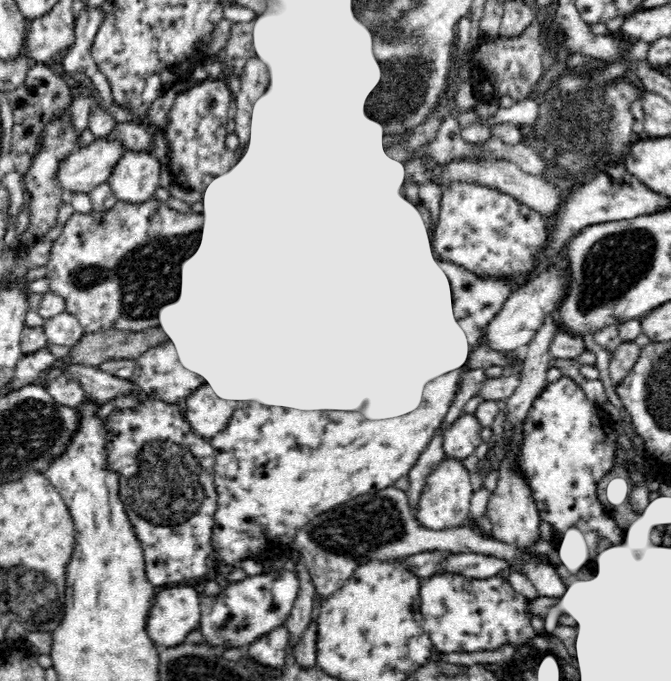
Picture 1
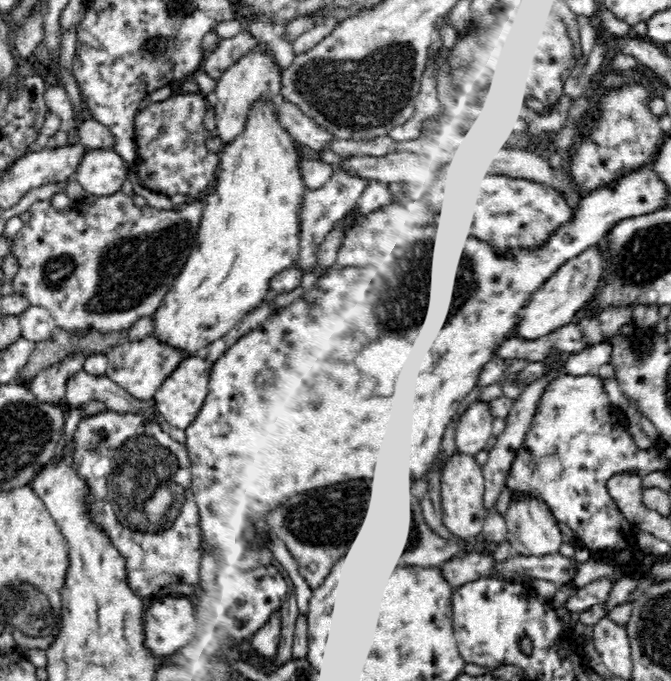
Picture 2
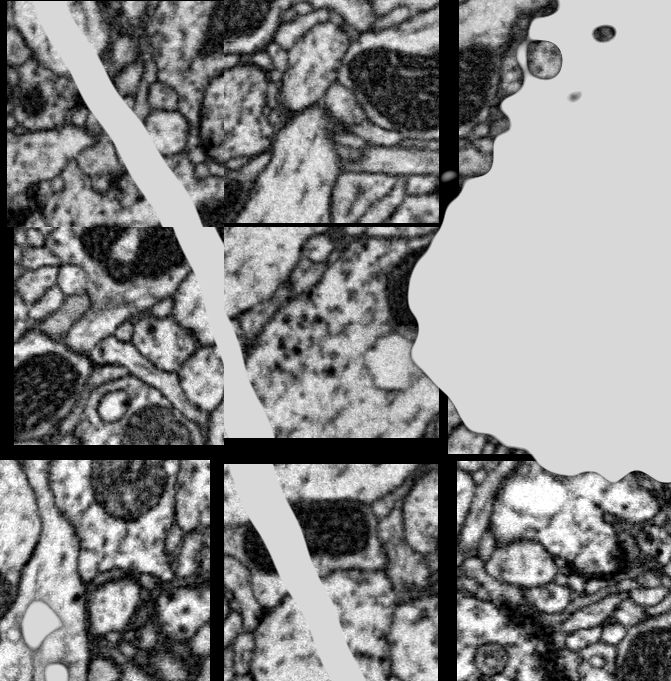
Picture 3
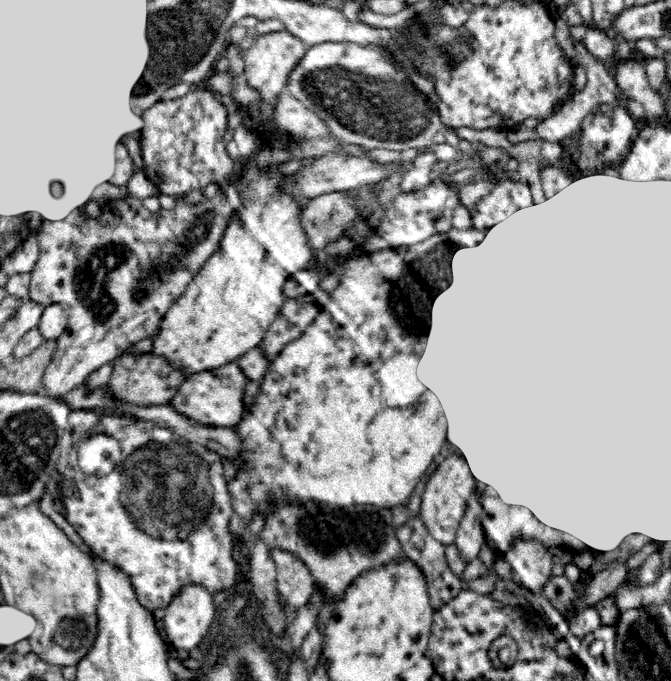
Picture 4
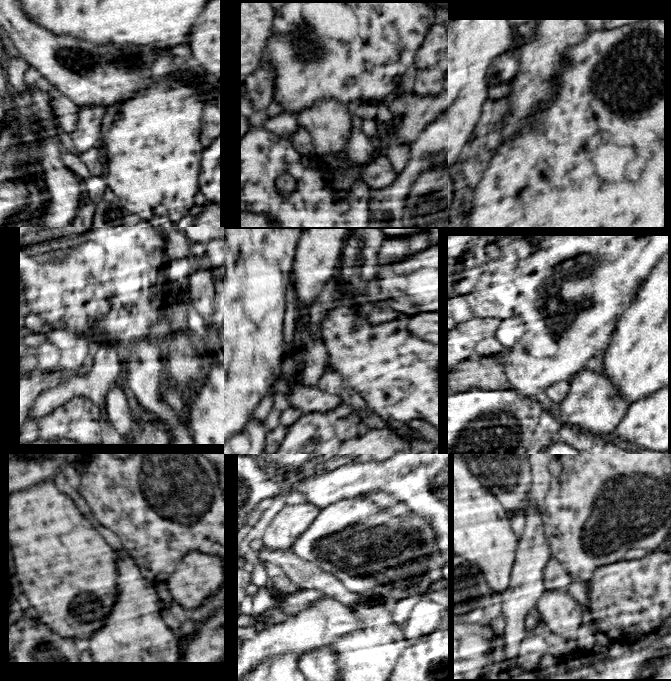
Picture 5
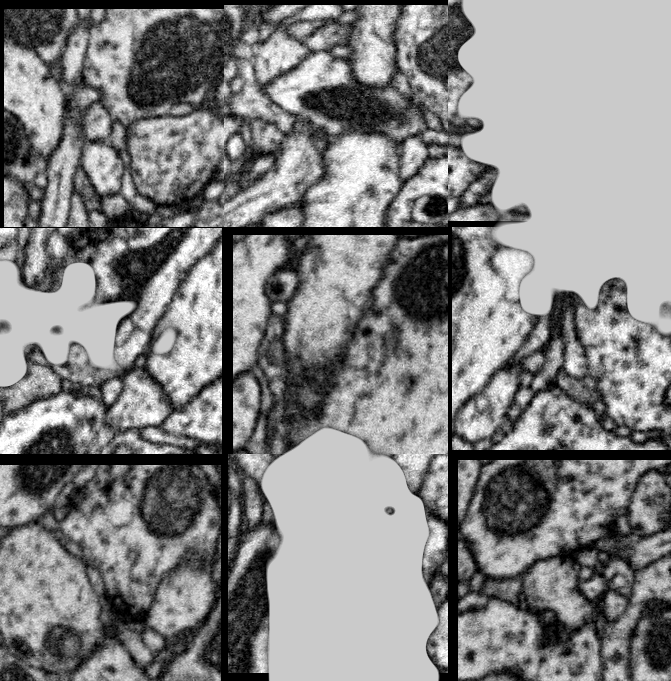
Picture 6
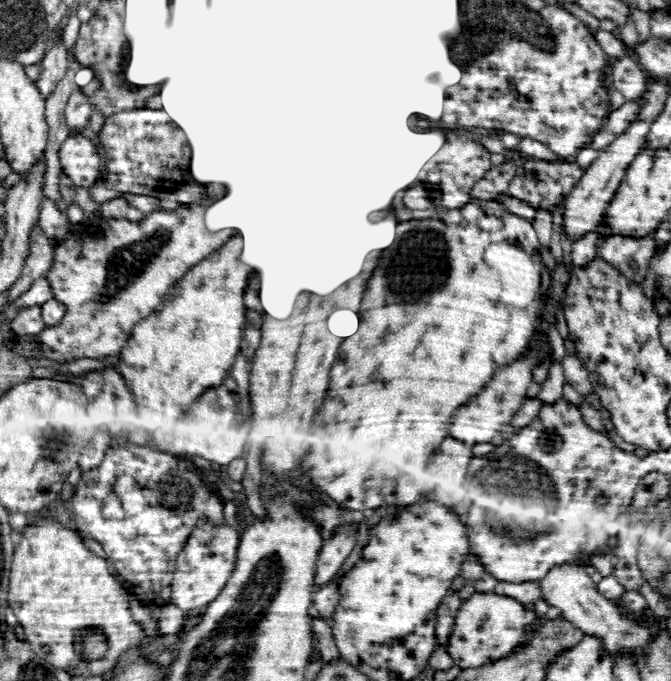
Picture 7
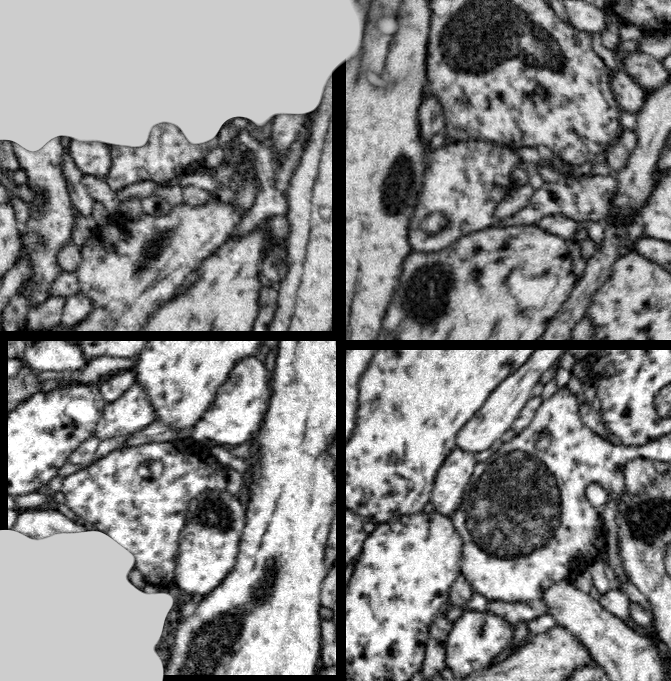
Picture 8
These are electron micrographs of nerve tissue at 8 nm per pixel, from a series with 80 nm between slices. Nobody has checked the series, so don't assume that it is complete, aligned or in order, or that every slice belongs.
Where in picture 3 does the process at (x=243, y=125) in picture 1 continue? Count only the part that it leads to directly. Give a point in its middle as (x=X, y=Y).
(x=313, y=63)

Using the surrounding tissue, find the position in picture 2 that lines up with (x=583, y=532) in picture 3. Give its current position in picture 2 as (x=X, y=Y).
(x=587, y=501)

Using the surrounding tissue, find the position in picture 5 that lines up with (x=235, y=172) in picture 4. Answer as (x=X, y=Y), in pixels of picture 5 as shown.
(x=251, y=619)

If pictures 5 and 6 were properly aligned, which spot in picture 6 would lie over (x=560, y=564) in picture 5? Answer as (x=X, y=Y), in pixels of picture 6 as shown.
(x=106, y=114)

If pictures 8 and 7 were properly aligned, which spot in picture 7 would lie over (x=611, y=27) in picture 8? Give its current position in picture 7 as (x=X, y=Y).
(x=613, y=8)

